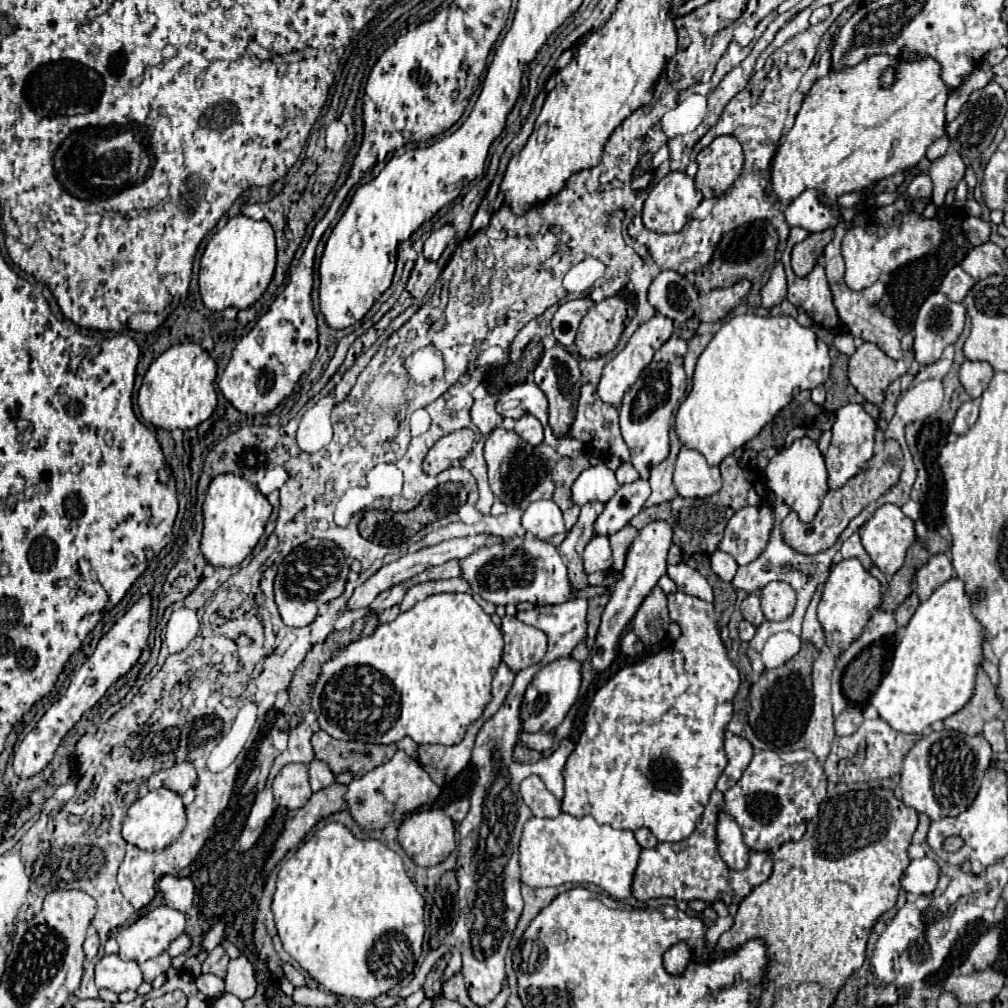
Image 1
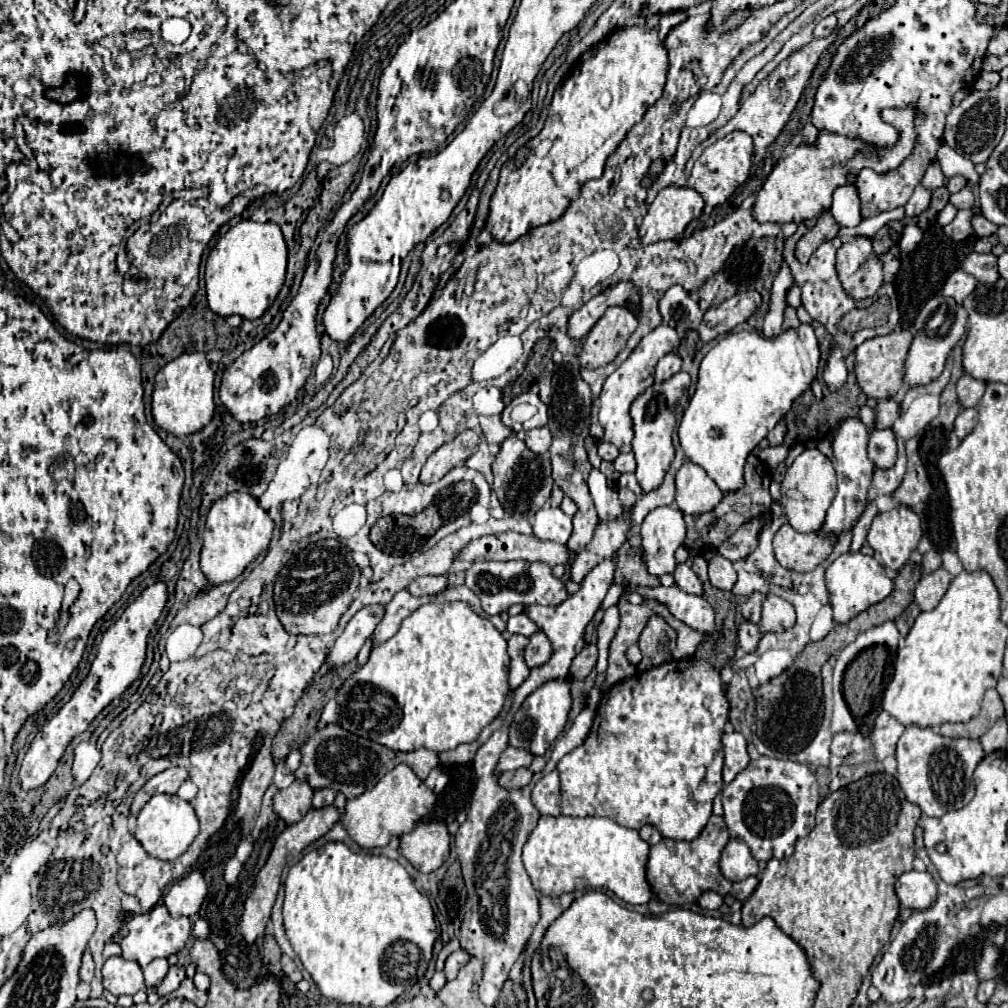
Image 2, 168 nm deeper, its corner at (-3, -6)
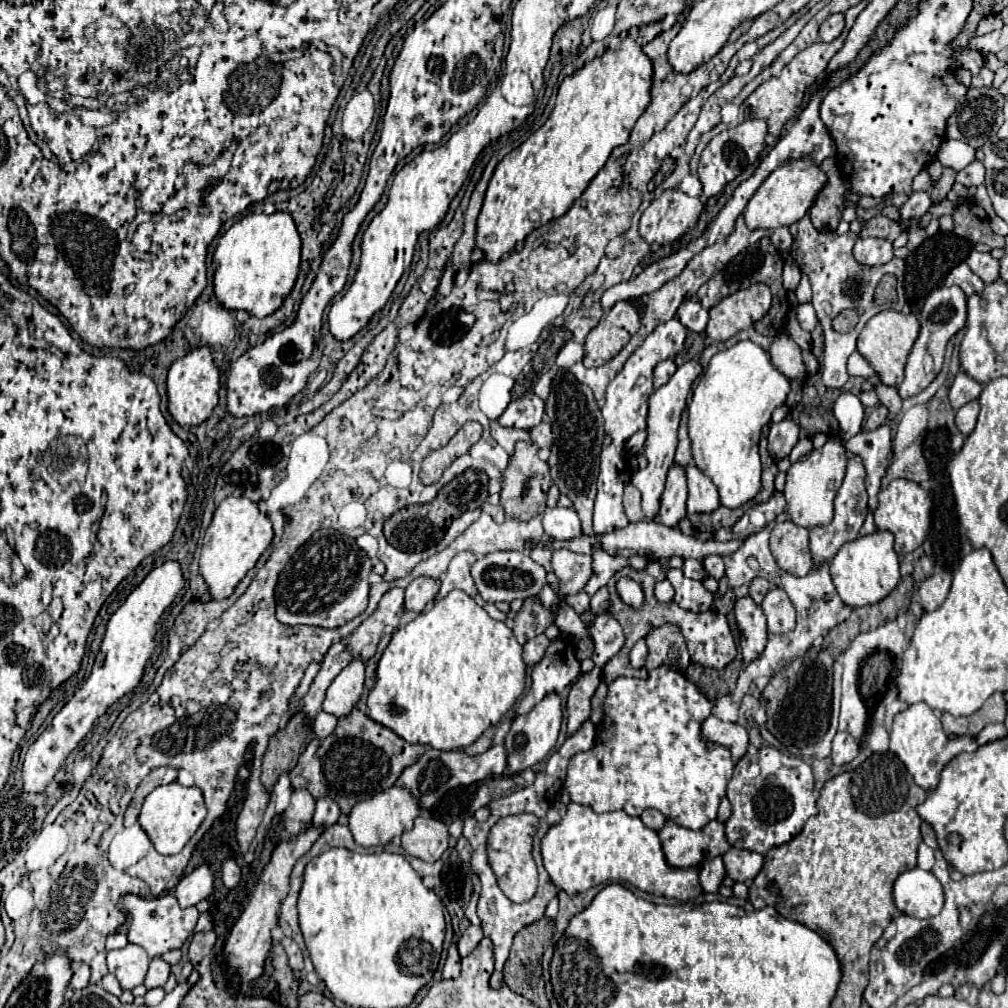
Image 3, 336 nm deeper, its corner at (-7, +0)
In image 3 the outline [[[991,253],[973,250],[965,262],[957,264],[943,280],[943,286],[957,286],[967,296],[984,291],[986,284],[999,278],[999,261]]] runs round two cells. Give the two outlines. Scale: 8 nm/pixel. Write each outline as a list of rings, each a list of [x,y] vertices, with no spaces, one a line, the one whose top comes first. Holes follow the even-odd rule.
[[[973,250],[965,260],[968,267],[970,267],[985,284],[990,284],[999,278],[999,261],[994,259],[990,254],[991,253],[987,252],[979,253],[979,251]]]
[[[965,262],[957,264],[950,271],[950,274],[947,274],[942,285],[945,287],[960,287],[967,296],[982,293],[986,288],[984,281]]]

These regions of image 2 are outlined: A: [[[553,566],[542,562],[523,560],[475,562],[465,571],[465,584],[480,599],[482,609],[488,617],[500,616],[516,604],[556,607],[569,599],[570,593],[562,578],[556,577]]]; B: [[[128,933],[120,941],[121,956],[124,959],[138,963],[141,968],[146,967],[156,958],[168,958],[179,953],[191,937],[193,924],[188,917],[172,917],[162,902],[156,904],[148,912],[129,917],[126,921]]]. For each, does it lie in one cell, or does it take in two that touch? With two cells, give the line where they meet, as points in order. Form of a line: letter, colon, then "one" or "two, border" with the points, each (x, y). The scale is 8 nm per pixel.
A: one
B: one

